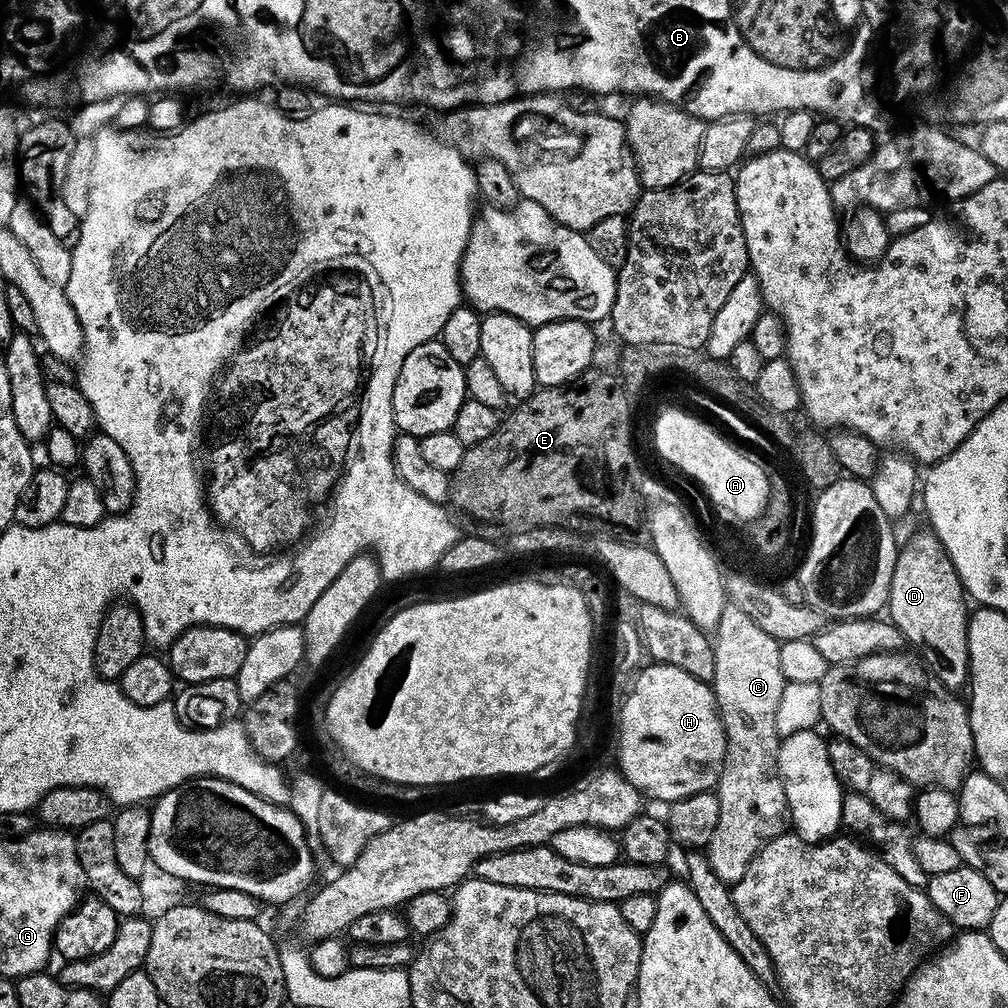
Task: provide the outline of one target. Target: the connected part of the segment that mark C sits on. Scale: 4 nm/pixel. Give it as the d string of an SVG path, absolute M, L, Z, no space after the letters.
M726 606L722 610L722 618L718 622L716 631L714 633L714 643L712 649L714 650L714 678L711 681L710 687L716 694L716 707L720 710L720 720L724 723L724 733L728 739L728 758L724 762L724 772L720 775L720 783L716 785L714 791L718 802L722 806L722 814L718 814L718 830L714 834L712 841L708 843L706 849L706 855L710 866L714 866L714 874L718 874L718 878L722 878L722 882L729 886L737 884L741 878L746 874L746 870L750 866L750 862L757 854L762 851L774 839L775 836L781 835L785 831L784 819L789 819L790 813L787 804L786 790L783 786L783 778L780 776L779 768L779 748L781 743L781 734L778 728L778 708L779 702L782 699L782 692L785 686L785 678L783 676L781 663L779 662L779 652L781 643L779 640L775 640L770 634L766 634L766 631L744 614L742 610L733 607Z

